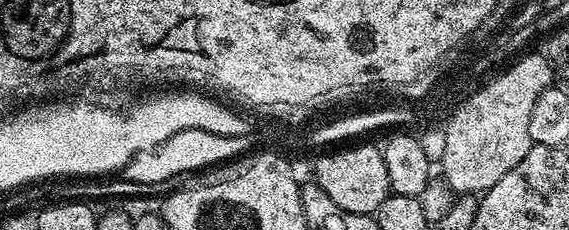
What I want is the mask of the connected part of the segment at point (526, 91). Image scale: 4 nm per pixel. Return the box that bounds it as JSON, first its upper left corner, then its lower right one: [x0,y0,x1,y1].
[438,53,553,195]

